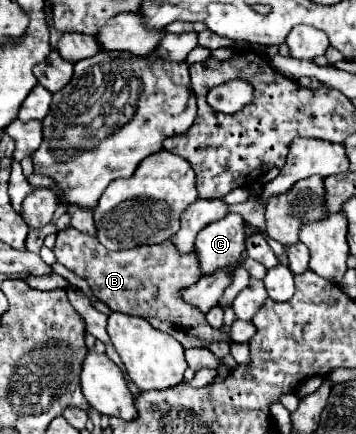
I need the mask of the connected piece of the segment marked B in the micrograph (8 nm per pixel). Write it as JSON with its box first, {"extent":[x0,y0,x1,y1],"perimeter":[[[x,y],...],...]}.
{"extent":[53,226,221,342],"perimeter":[[[69,226],[57,232],[57,242],[53,246],[53,254],[57,262],[69,268],[79,278],[87,278],[87,284],[93,296],[105,302],[111,310],[129,312],[141,318],[159,318],[171,326],[177,326],[185,336],[197,338],[203,342],[221,340],[221,330],[215,330],[207,324],[205,314],[197,312],[195,306],[189,306],[181,298],[181,290],[193,286],[201,278],[201,270],[197,266],[197,252],[181,254],[173,242],[161,242],[153,246],[135,246],[131,250],[105,250],[95,236],[79,232]]]}

